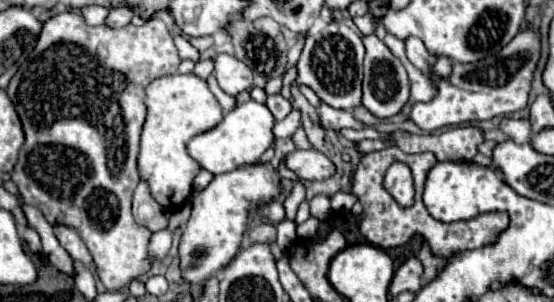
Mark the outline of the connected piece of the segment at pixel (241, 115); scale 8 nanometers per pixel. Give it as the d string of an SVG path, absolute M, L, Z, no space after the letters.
M247 100L239 104L235 110L227 112L215 128L191 138L191 142L187 144L187 150L191 158L197 160L201 168L209 170L211 174L231 172L241 164L257 162L265 154L265 150L273 142L273 132L271 132L273 124L275 124L275 118L267 106L255 100Z

